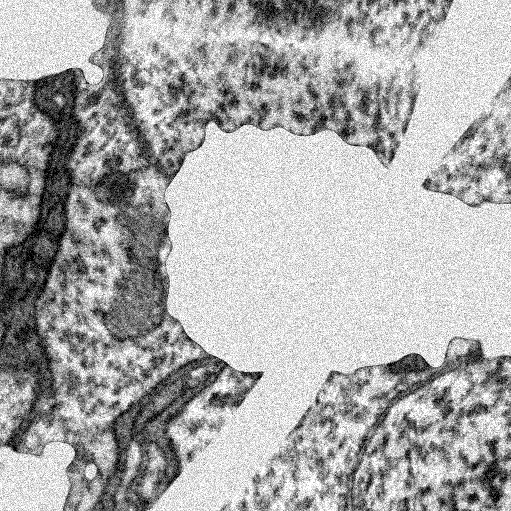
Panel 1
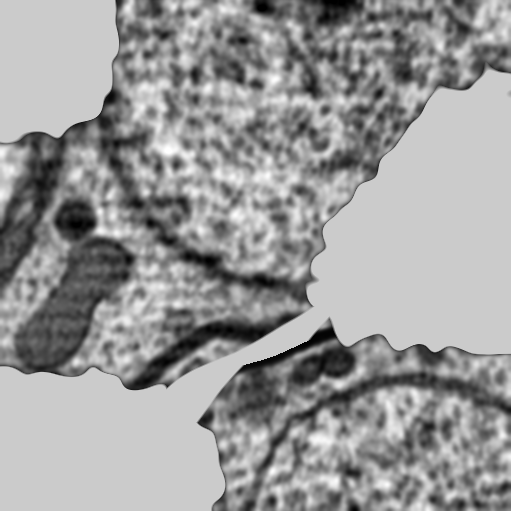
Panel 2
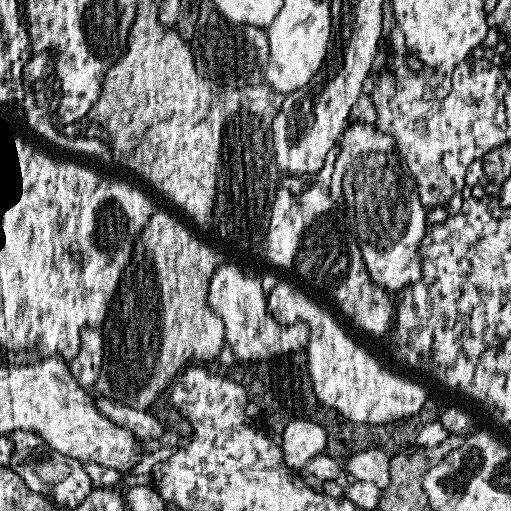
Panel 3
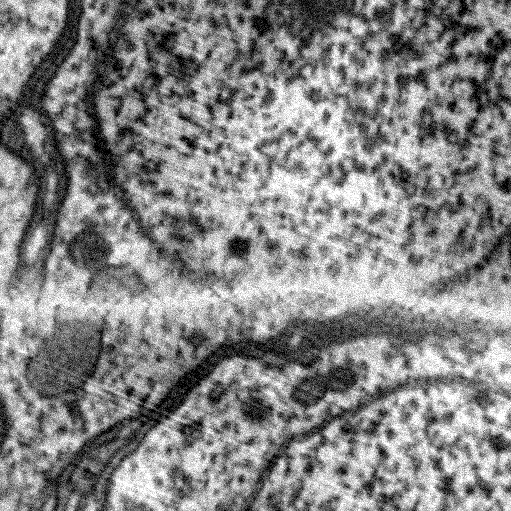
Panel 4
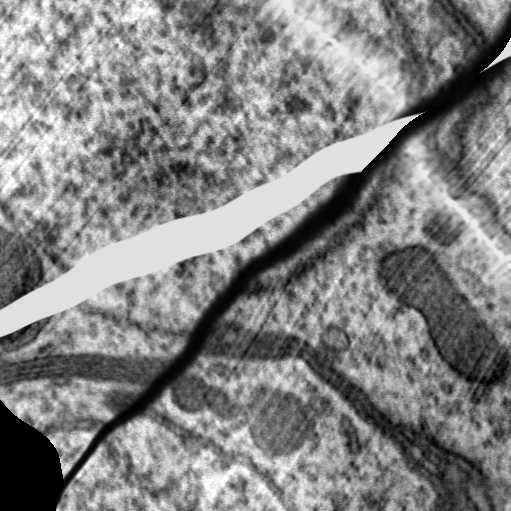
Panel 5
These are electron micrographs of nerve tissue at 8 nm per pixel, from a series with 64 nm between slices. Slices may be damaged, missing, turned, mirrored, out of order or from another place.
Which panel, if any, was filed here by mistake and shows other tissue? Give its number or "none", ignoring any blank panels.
3

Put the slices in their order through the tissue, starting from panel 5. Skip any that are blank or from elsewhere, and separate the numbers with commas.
5, 2, 4, 1

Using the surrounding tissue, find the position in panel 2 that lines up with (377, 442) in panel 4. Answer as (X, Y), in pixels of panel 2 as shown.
(367, 431)

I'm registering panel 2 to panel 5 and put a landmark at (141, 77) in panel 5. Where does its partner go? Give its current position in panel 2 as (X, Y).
(393, 61)

